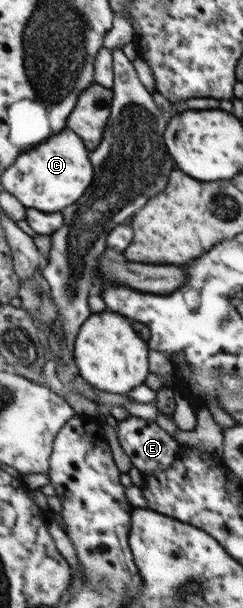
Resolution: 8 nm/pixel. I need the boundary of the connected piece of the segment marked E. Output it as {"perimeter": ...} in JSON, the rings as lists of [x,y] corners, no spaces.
{"perimeter":[[[128,415],[118,421],[116,428],[120,446],[132,465],[142,472],[170,468],[181,450],[178,442],[156,421]]]}

